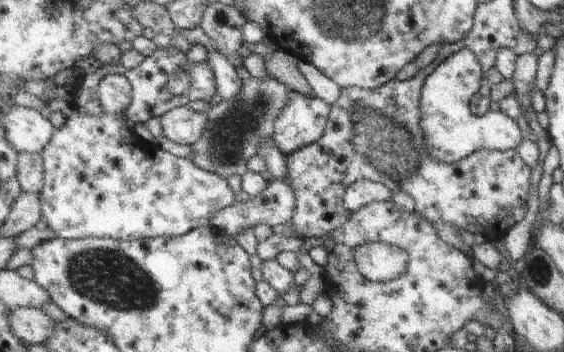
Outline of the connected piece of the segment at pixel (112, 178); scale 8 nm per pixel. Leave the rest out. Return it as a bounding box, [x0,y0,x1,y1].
[39,76,236,241]

